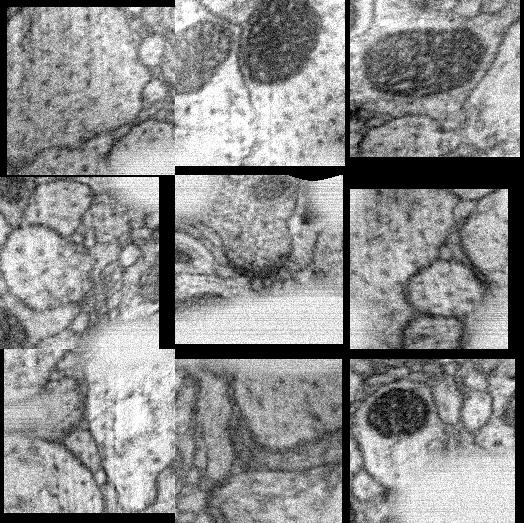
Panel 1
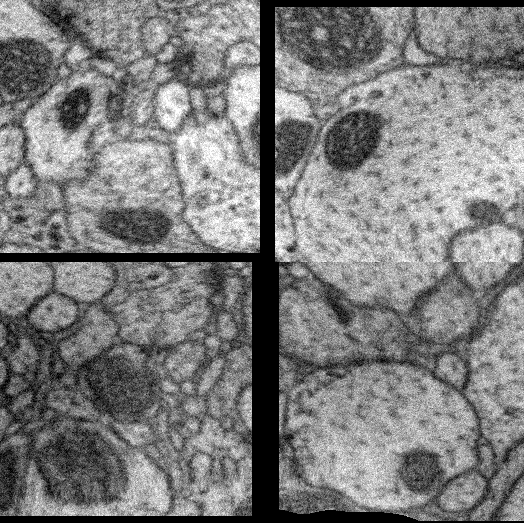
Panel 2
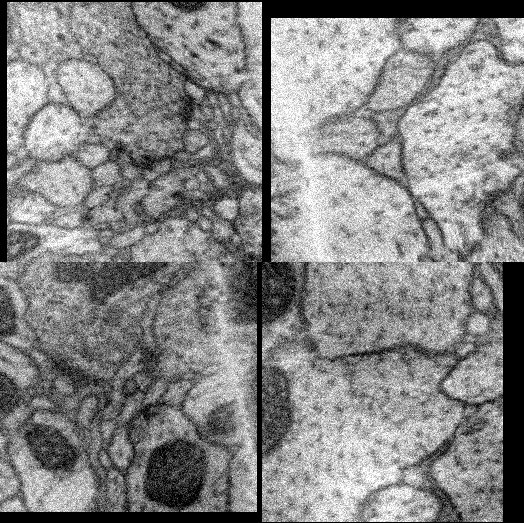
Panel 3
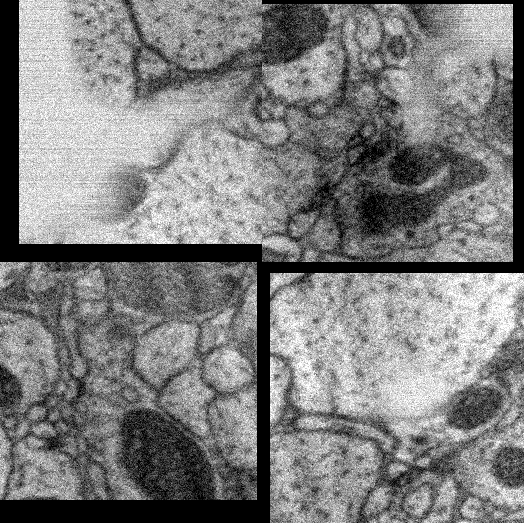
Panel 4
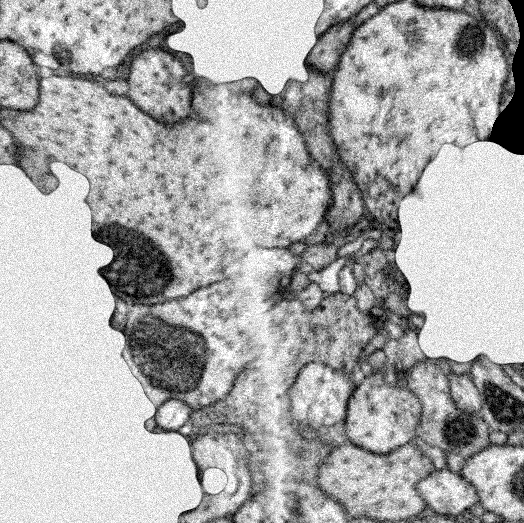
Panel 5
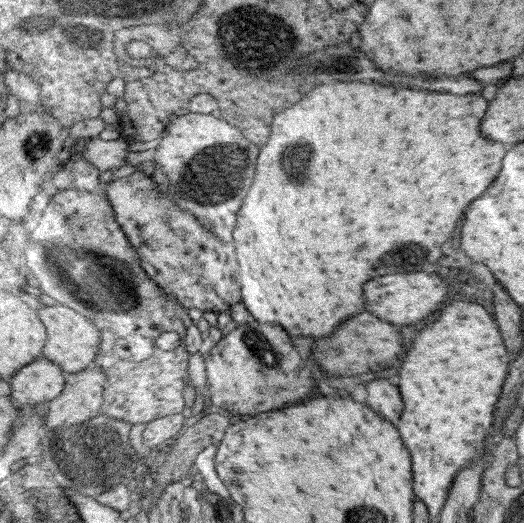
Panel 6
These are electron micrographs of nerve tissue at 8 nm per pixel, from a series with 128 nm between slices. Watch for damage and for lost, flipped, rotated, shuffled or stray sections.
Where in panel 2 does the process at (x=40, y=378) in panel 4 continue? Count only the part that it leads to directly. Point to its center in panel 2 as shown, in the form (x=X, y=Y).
(x=324, y=326)

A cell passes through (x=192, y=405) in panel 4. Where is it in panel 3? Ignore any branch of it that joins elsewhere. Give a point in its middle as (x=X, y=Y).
(x=88, y=87)

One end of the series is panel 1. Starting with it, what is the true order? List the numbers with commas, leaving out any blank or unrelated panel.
1, 5, 3, 2, 6, 4

